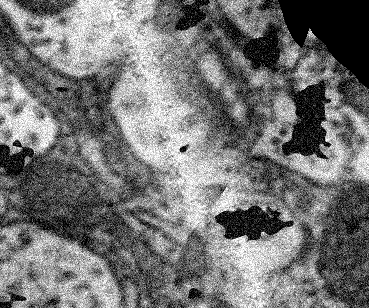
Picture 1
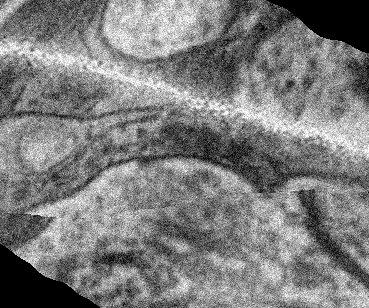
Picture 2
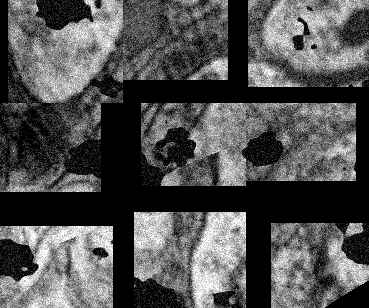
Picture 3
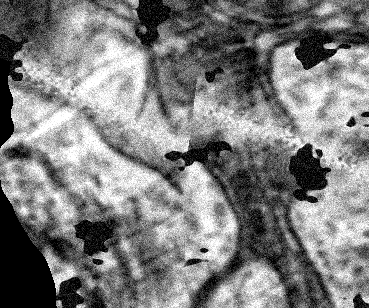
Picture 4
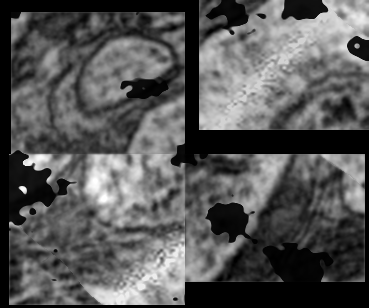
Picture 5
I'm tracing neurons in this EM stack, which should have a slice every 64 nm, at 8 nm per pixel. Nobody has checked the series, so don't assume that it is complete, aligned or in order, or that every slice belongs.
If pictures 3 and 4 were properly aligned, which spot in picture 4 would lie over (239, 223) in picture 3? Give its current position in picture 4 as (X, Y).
(105, 188)

